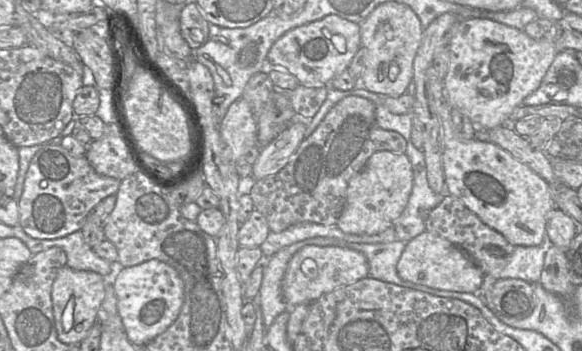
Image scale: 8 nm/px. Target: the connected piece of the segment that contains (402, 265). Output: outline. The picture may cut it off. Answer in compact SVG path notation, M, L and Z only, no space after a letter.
M427 230L406 243L397 263L397 274L402 280L415 284L475 294L478 294L484 281L483 271L467 252Z

